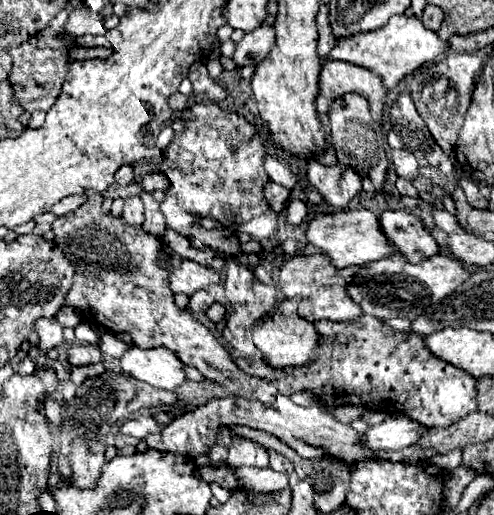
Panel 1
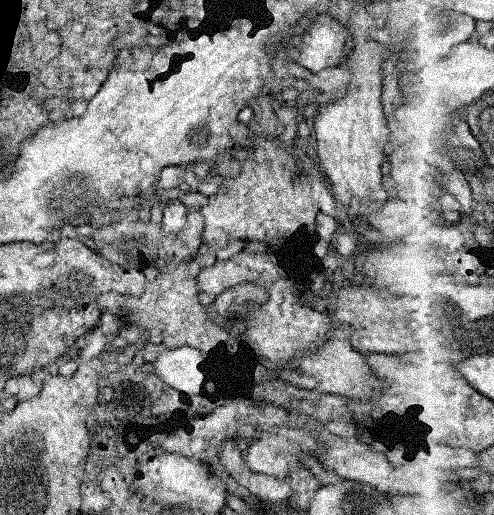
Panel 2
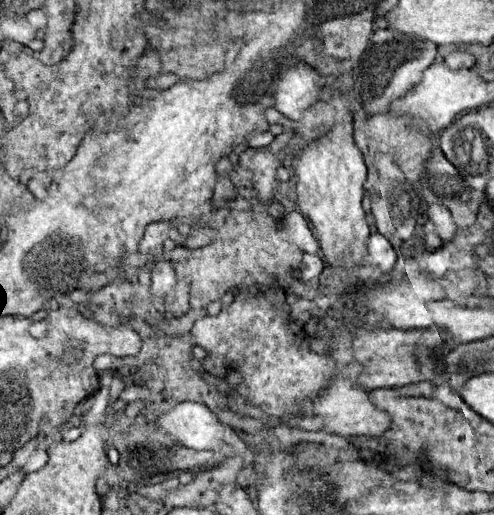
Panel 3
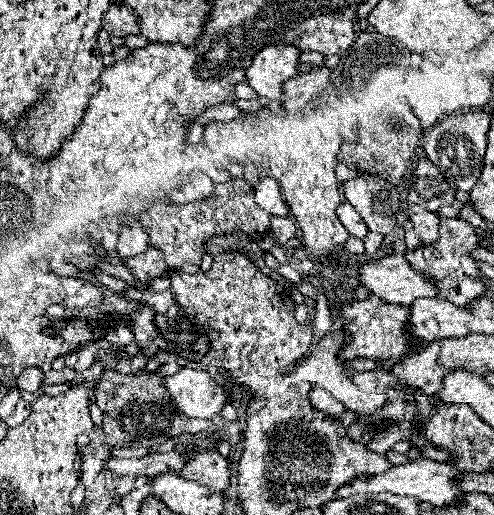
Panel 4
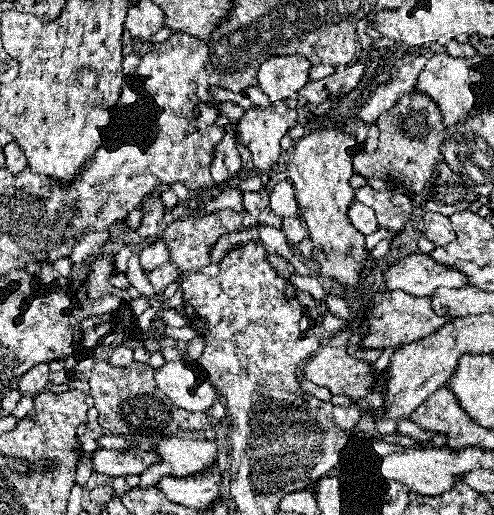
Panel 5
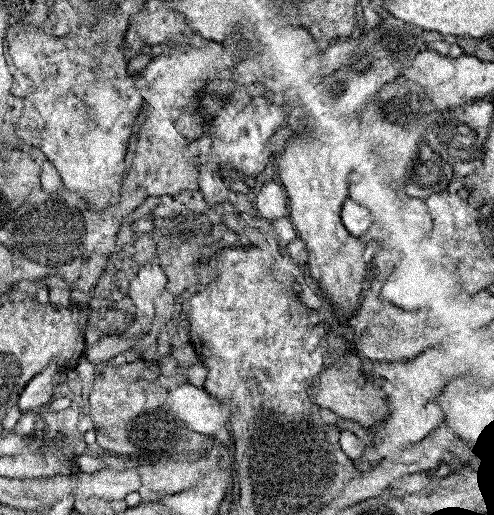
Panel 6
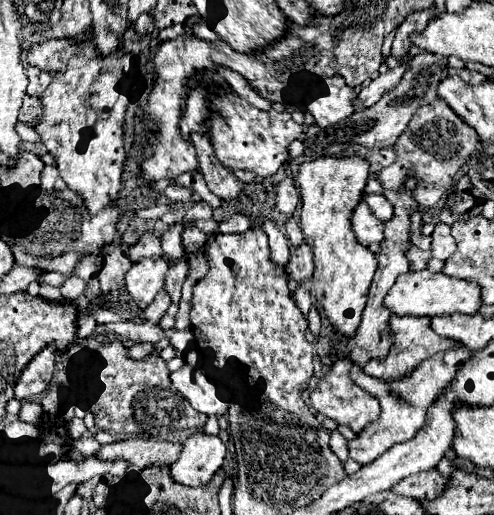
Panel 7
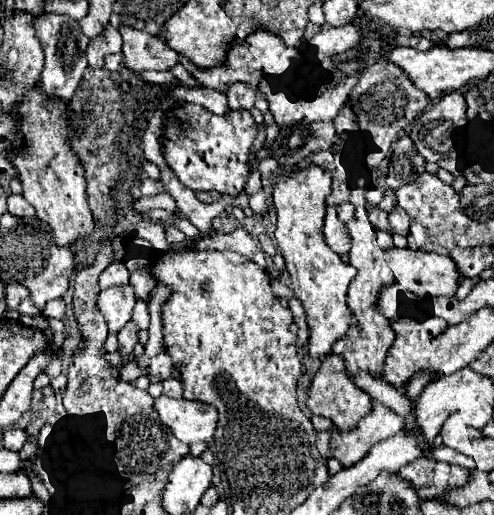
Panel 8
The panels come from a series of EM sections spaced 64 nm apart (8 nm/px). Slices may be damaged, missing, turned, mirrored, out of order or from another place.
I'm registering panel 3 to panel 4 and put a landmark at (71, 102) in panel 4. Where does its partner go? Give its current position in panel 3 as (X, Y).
(114, 151)

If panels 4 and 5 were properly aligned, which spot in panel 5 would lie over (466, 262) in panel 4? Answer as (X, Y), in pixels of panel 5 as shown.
(481, 256)

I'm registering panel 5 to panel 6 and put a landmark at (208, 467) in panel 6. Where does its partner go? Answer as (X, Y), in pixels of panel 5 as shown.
(207, 449)

